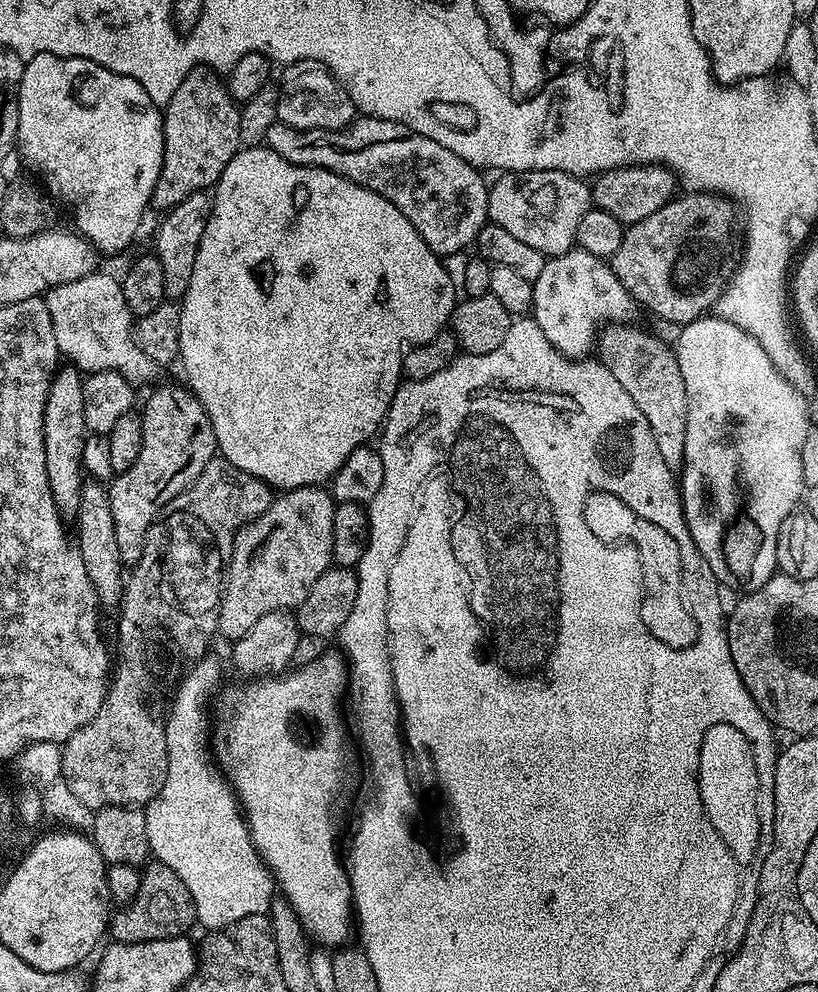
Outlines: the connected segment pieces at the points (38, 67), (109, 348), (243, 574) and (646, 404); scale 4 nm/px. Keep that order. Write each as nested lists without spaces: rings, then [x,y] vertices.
[[[37,52],[24,65],[24,73],[18,85],[18,134],[16,135],[18,156],[32,172],[44,175],[43,187],[53,201],[65,204],[72,211],[75,231],[92,243],[99,253],[112,256],[115,252],[124,252],[132,244],[140,223],[144,220],[144,211],[149,211],[154,194],[154,182],[158,182],[158,174],[162,170],[162,154],[164,153],[164,118],[157,101],[150,98],[146,90],[133,76],[118,74],[114,68],[98,66],[93,60],[78,58],[75,54],[57,54],[55,52]]]
[[[97,270],[74,282],[49,288],[44,301],[46,310],[50,310],[54,342],[58,342],[61,357],[75,364],[81,373],[117,372],[134,386],[151,385],[157,379],[156,361],[142,354],[132,336],[134,317],[126,306],[126,294],[122,294],[122,286],[117,277]]]
[[[327,487],[289,488],[281,491],[261,516],[240,529],[234,538],[224,596],[220,600],[221,637],[224,635],[228,642],[241,640],[258,618],[300,607],[310,586],[332,564],[336,505]]]
[[[615,323],[613,326],[608,326],[603,329],[602,335],[598,340],[598,352],[600,348],[599,359],[602,361],[604,367],[610,370],[610,374],[614,374],[614,378],[618,378],[618,382],[622,382],[622,386],[626,390],[626,394],[630,394],[630,398],[634,398],[634,406],[642,414],[642,418],[646,418],[646,422],[650,422],[650,434],[654,434],[654,446],[658,446],[658,454],[662,454],[662,462],[666,462],[666,466],[674,474],[679,473],[680,469],[684,467],[684,455],[686,454],[686,414],[688,413],[688,399],[686,398],[686,386],[682,382],[682,370],[676,361],[675,351],[670,350],[666,345],[660,341],[655,340],[654,337],[642,332],[638,328],[628,328],[632,326],[625,326],[623,323]]]

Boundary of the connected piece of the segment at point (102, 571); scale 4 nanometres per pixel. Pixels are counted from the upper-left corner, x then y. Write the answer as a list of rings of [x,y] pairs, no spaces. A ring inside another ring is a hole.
[[[85,479],[74,523],[76,523],[74,540],[84,559],[86,574],[90,574],[90,582],[94,582],[94,590],[98,594],[101,605],[105,609],[115,609],[124,596],[126,572],[120,563],[118,538],[114,538],[114,514],[110,514],[108,489],[101,481]]]

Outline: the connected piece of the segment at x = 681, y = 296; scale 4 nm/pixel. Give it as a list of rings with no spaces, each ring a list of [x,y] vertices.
[[[688,192],[677,195],[669,200],[666,206],[662,206],[662,210],[654,210],[654,214],[650,214],[650,218],[642,218],[642,222],[634,222],[625,227],[622,246],[618,246],[618,254],[614,254],[610,261],[614,274],[618,278],[618,282],[622,282],[622,286],[626,286],[626,290],[636,299],[636,303],[641,309],[649,308],[658,319],[669,320],[670,323],[676,324],[675,326],[694,322],[699,316],[711,313],[715,309],[720,295],[728,287],[728,281],[731,280],[733,272],[738,267],[738,240],[736,244],[736,236],[732,233],[732,223],[735,220],[737,223],[737,209],[726,196],[718,196],[715,192]]]

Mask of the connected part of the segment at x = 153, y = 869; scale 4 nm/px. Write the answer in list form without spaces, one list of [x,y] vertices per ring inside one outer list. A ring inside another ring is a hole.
[[[159,862],[143,865],[138,894],[127,907],[132,911],[132,916],[123,910],[113,911],[110,916],[110,936],[118,944],[165,940],[191,933],[191,928],[194,928],[196,907],[190,898],[190,890],[182,886],[182,878],[178,878],[170,866]]]

